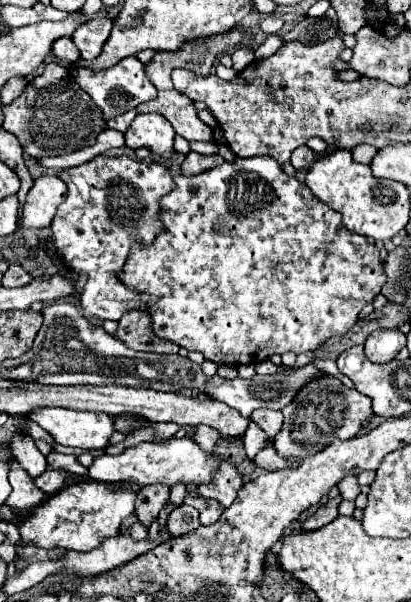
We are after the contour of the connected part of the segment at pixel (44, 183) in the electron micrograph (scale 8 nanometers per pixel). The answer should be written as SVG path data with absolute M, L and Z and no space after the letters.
M59 176L37 178L23 206L23 226L47 228L65 196L67 196L67 184Z

